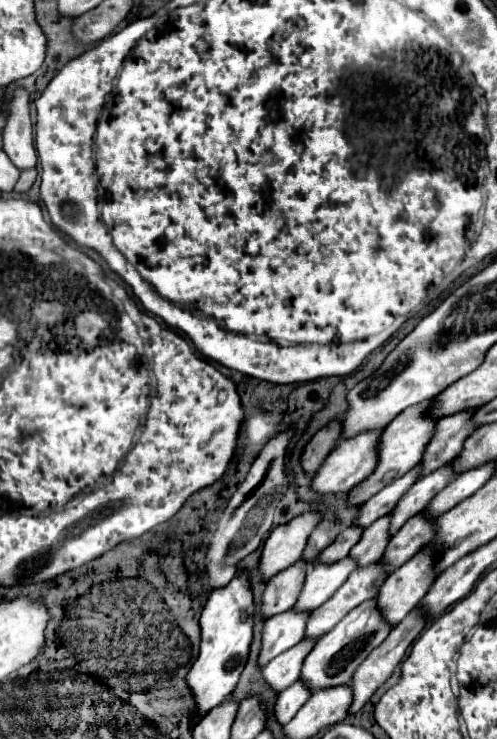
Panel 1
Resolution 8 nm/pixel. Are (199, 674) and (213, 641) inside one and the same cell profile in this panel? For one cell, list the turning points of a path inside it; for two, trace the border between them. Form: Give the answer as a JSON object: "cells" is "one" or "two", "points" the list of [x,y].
{"cells":"one","points":[[213,658]]}

